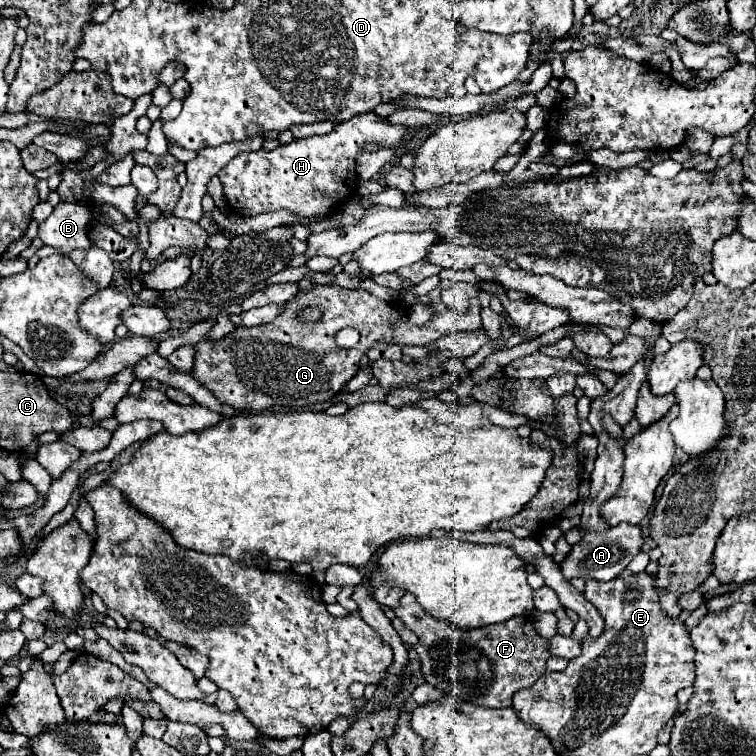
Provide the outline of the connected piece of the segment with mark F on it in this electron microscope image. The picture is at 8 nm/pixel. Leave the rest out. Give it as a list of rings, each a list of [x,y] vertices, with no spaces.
[[[405,593],[393,611],[419,637],[415,651],[421,659],[425,681],[473,705],[509,707],[515,691],[531,687],[547,671],[549,641],[537,635],[531,617],[513,617],[505,625],[489,625],[485,629],[459,629],[425,613],[411,593]]]

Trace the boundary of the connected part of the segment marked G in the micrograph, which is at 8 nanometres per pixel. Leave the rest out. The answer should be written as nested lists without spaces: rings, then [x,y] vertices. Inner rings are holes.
[[[445,279],[427,295],[415,295],[417,303],[431,305],[435,311],[429,323],[417,327],[409,323],[405,305],[397,305],[395,309],[395,305],[377,299],[363,289],[351,291],[337,285],[311,285],[309,291],[297,291],[297,295],[287,301],[283,317],[269,323],[269,333],[263,331],[263,327],[235,329],[219,343],[209,343],[207,337],[197,343],[193,377],[197,377],[197,381],[215,393],[215,397],[221,397],[225,405],[249,405],[251,409],[267,409],[269,405],[287,407],[289,401],[291,407],[329,401],[329,397],[335,397],[347,385],[347,381],[357,375],[359,361],[379,341],[395,345],[429,345],[453,331],[483,329],[477,291],[479,289],[471,283],[455,283]],[[453,285],[461,287],[471,299],[471,307],[465,315],[453,313],[443,303],[441,293]],[[303,305],[321,305],[325,309],[321,321],[313,325],[297,321],[297,311]],[[345,327],[353,327],[361,333],[361,339],[353,349],[343,349],[335,343],[335,333]]]

